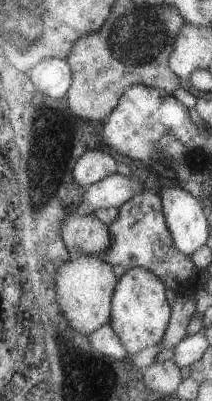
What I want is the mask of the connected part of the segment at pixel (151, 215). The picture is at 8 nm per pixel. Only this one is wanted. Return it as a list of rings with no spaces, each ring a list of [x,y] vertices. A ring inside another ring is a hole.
[[[143,190],[135,198],[120,207],[121,214],[110,226],[111,246],[98,255],[112,265],[121,265],[125,269],[143,267],[153,270],[164,279],[173,295],[181,293],[181,286],[195,278],[195,271],[189,266],[188,259],[176,245],[172,230],[169,230],[167,216],[163,210],[163,198],[159,192]]]

